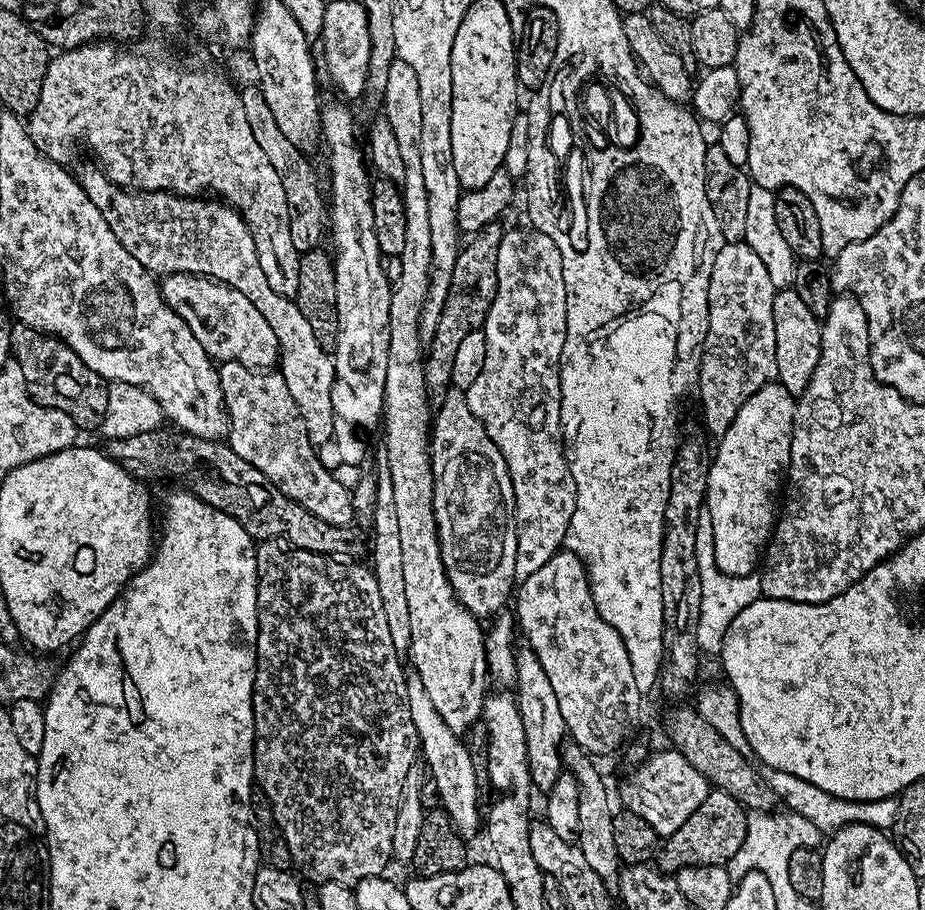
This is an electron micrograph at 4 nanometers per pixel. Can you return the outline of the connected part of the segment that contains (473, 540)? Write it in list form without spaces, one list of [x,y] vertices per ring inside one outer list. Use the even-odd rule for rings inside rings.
[[[450,390],[435,409],[430,433],[432,453],[432,505],[436,530],[440,533],[440,553],[461,604],[479,617],[493,617],[511,597],[516,582],[516,488],[506,466],[506,458],[490,438],[486,426],[474,418],[463,391]]]

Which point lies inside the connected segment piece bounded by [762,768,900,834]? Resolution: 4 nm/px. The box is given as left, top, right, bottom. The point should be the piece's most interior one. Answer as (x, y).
(827, 812)

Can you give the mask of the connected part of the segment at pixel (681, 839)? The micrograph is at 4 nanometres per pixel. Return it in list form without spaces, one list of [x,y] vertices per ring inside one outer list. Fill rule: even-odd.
[[[719,790],[709,791],[708,797],[659,845],[658,867],[665,874],[675,874],[682,868],[694,866],[710,866],[711,864],[727,865],[729,860],[742,850],[742,842],[746,842],[746,826],[749,813],[730,794]]]

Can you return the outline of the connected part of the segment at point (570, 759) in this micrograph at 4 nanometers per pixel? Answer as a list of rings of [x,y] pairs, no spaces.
[[[579,746],[570,748],[563,753],[562,760],[567,771],[576,776],[579,784],[580,800],[577,814],[580,818],[578,837],[580,849],[582,854],[586,854],[586,862],[590,865],[590,870],[594,870],[598,878],[602,878],[609,886],[619,885],[622,865],[618,858],[618,850],[614,850],[614,830],[612,829],[614,812],[613,809],[608,809],[608,788],[604,785],[599,770],[592,765],[593,757]]]

